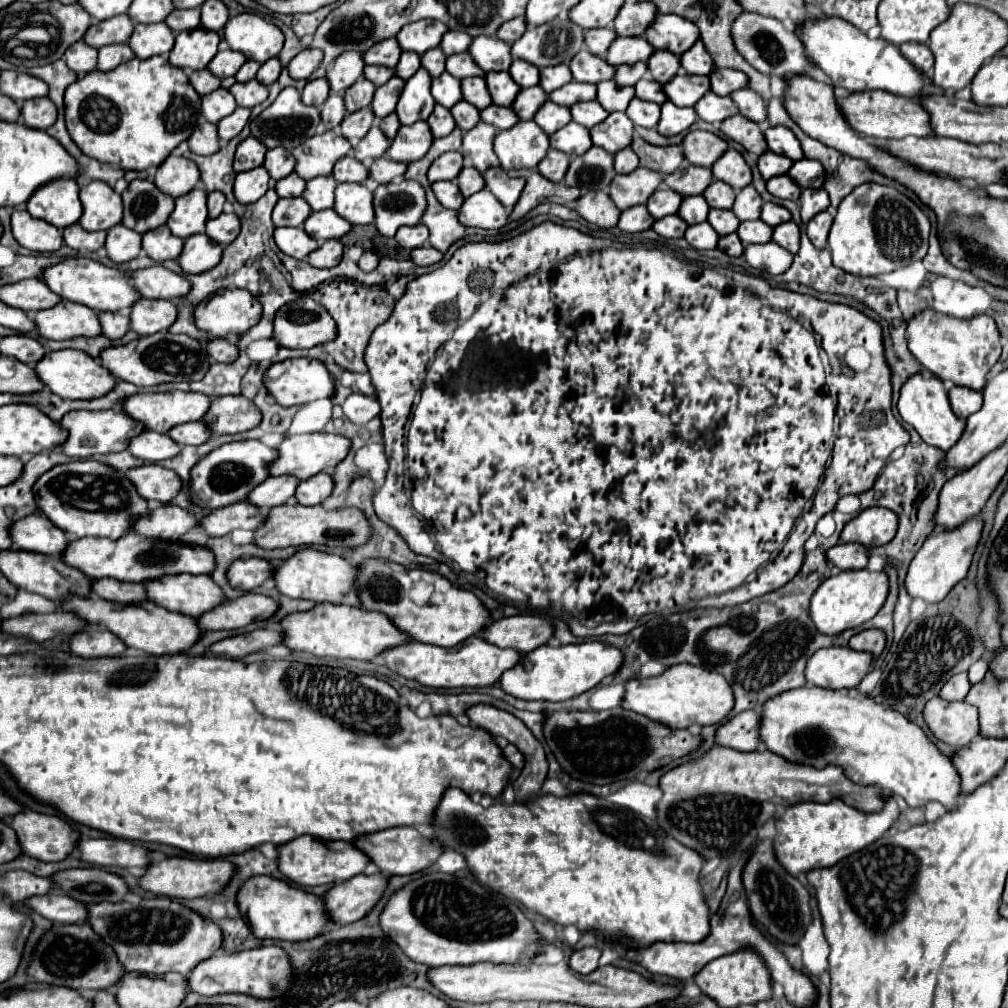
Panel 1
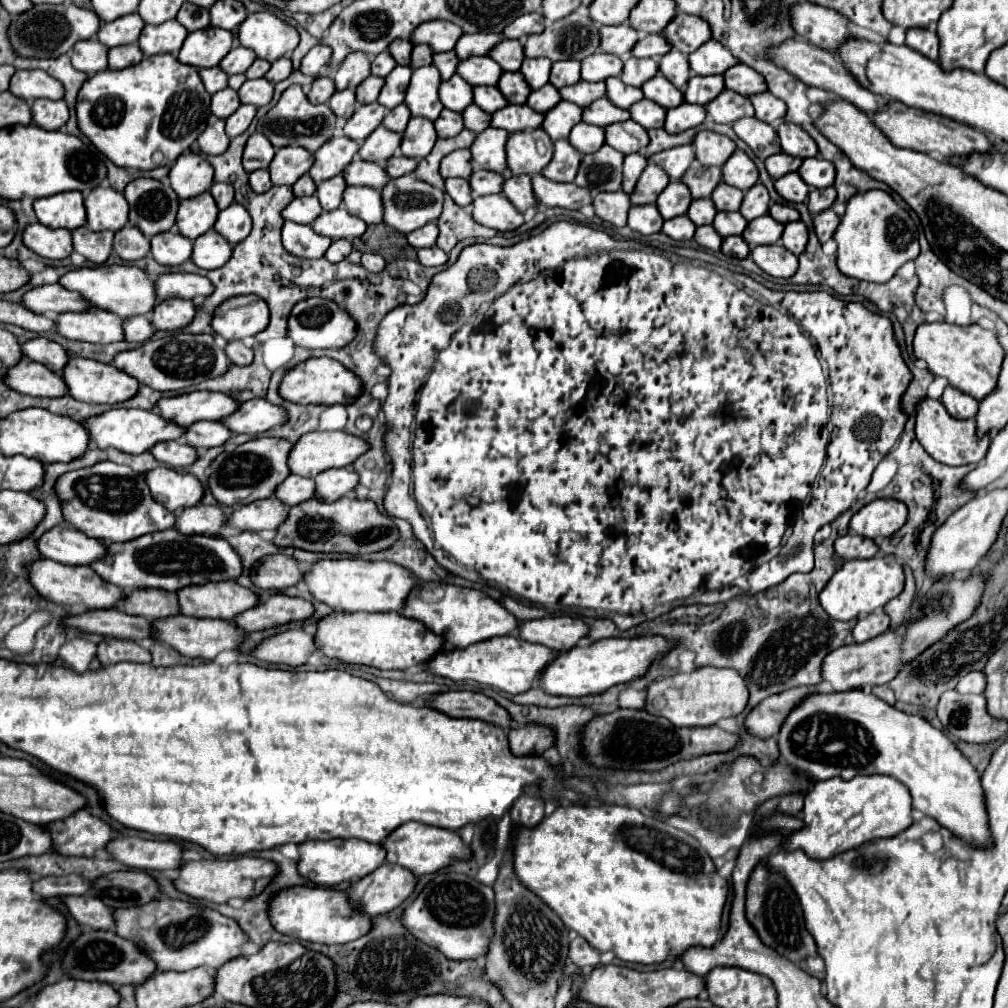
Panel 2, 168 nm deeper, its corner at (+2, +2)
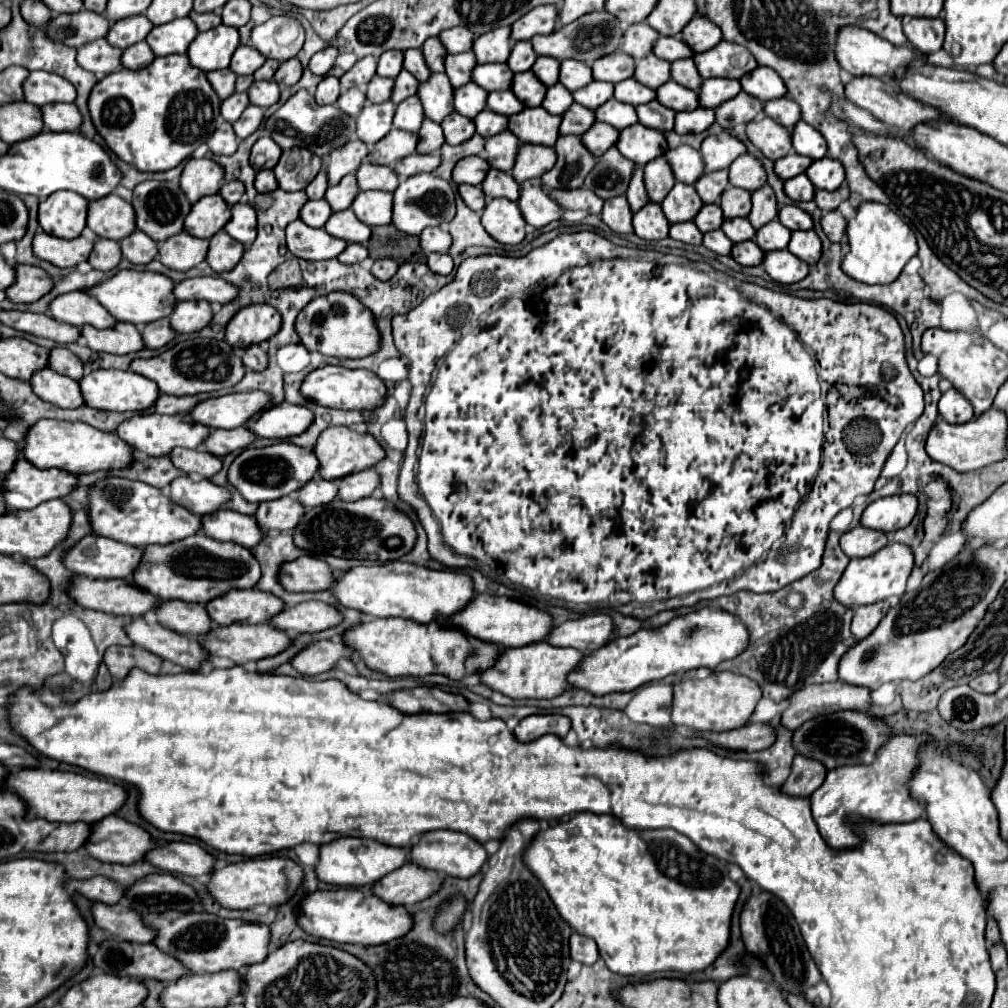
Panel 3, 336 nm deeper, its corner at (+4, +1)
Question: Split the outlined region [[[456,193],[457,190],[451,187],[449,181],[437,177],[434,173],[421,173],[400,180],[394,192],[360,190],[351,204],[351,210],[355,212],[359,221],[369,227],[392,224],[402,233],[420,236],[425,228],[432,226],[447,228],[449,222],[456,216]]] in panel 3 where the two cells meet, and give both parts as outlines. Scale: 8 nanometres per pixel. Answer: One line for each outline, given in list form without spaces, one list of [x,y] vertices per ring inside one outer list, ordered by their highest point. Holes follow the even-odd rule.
[[[421,173],[400,180],[399,186],[393,192],[392,225],[397,226],[402,233],[416,236],[420,236],[423,229],[432,226],[447,228],[449,222],[456,216],[456,193],[457,190],[451,187],[449,181],[437,177],[434,173]]]
[[[360,190],[351,204],[359,221],[369,227],[390,225],[393,219],[393,192]]]

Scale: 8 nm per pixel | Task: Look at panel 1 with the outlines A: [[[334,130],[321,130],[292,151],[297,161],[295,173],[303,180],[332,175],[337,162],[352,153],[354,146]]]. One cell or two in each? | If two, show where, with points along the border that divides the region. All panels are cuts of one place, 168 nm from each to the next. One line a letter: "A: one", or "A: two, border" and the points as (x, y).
A: one

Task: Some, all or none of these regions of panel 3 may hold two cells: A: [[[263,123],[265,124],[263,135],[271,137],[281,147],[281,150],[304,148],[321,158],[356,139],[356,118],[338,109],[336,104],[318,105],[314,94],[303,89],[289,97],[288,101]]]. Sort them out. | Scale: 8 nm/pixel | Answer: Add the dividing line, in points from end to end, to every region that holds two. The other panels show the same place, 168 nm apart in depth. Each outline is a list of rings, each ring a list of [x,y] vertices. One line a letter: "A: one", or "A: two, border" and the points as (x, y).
A: one

